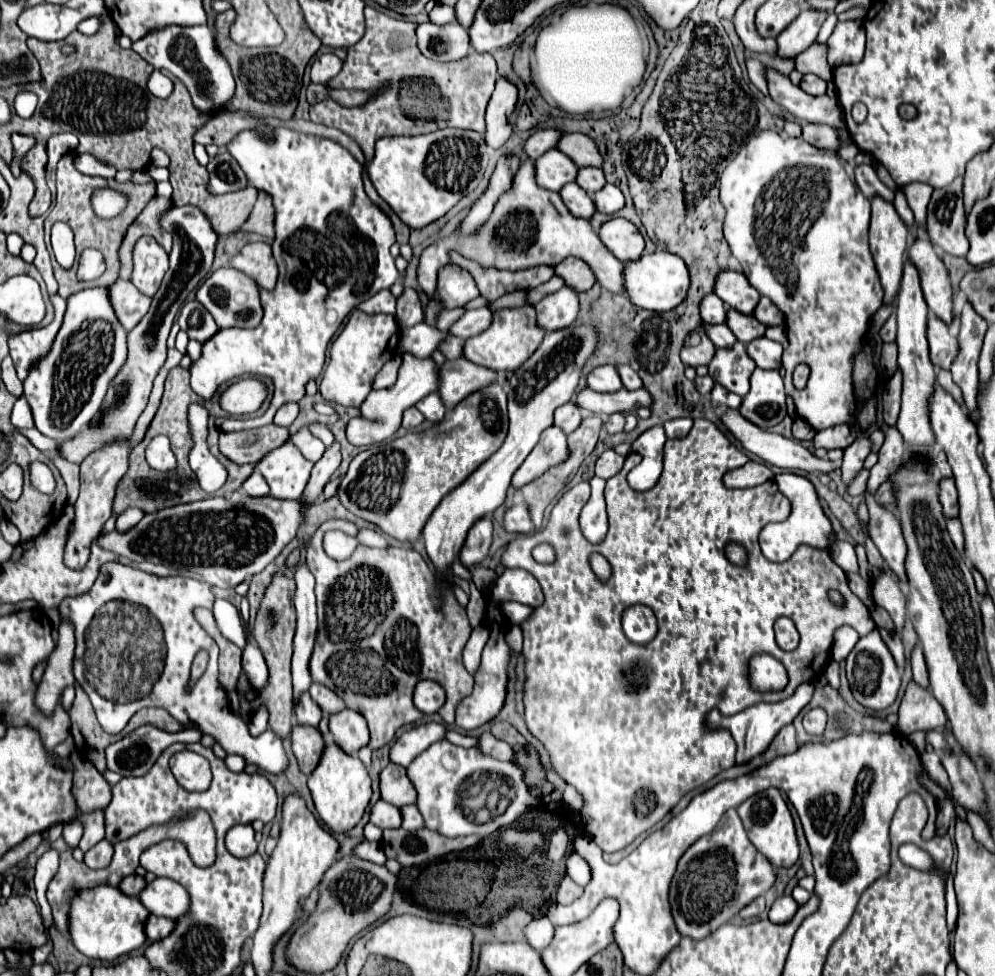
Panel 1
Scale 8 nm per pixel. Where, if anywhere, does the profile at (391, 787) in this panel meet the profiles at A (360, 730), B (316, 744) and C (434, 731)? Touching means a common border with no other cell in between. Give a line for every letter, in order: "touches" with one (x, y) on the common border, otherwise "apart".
A: apart
B: apart
C: touches (399, 764)

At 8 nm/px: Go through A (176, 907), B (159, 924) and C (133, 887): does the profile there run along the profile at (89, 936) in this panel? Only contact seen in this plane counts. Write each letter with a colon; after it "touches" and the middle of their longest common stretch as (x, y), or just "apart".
A: touches (144, 906)
B: touches (143, 926)
C: touches (127, 894)

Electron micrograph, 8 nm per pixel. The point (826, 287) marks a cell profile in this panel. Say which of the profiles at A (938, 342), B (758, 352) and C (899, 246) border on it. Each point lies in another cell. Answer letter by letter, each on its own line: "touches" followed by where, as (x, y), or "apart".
A: apart
B: touches (782, 360)
C: touches (872, 255)

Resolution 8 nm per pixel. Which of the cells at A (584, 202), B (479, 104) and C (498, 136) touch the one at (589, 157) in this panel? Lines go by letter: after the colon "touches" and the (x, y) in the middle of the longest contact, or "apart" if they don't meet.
A: apart
B: apart
C: apart

